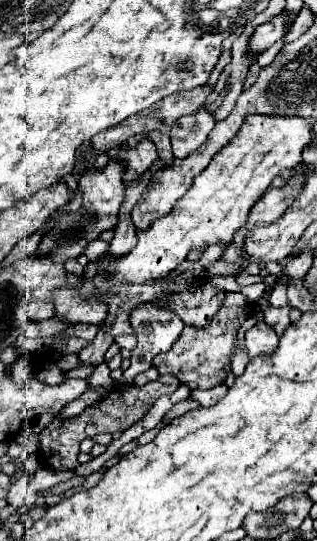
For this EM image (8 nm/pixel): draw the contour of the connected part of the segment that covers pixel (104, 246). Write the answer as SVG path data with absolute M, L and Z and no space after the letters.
M95 240L95 242L91 242L91 246L87 246L87 250L83 250L83 254L85 254L91 262L97 262L99 256L101 256L103 252L107 252L107 250L109 250L109 244L107 244L107 242Z

